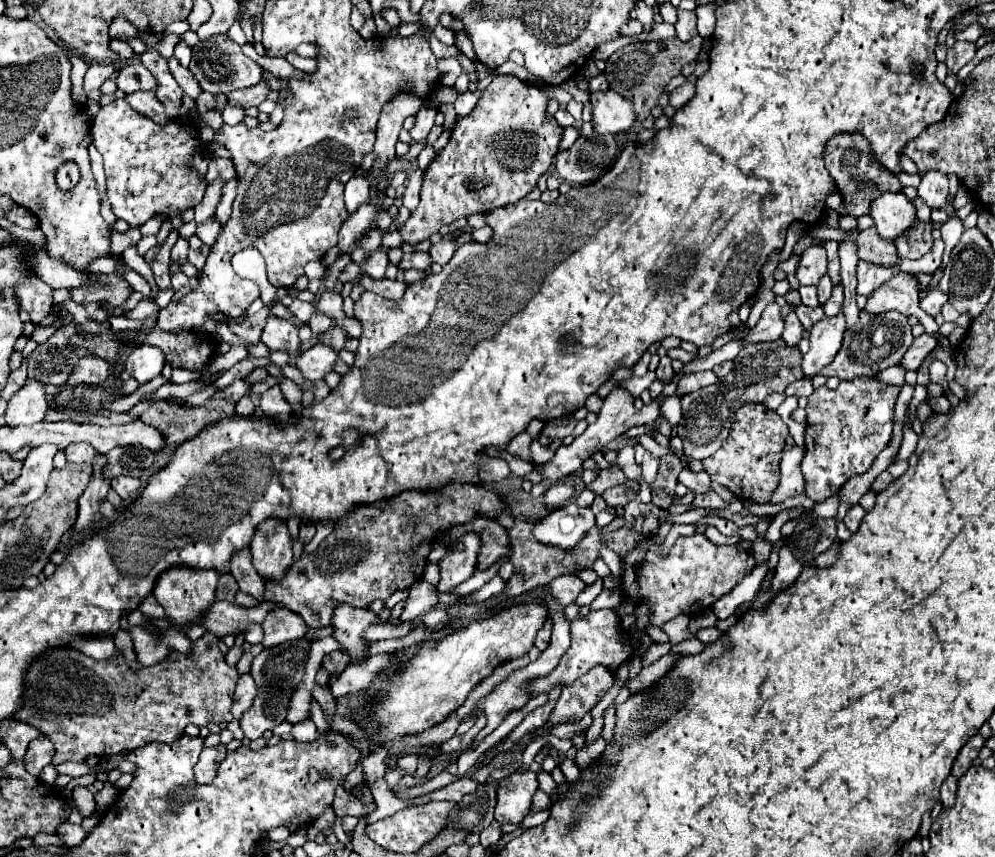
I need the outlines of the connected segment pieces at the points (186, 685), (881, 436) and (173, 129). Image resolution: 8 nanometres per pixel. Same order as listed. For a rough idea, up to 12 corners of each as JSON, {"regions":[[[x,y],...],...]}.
{"regions":[[[205,631],[131,669],[51,647],[15,711],[53,765],[233,719],[237,667]],[[897,385],[819,387],[807,405],[805,493],[865,473],[893,431]],[[125,99],[91,137],[113,213],[131,227],[203,199],[195,125]]]}

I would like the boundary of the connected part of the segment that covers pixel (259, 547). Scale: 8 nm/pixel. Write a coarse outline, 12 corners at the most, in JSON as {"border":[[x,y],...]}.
{"border":[[269,517],[251,541],[263,579],[293,563],[287,523]]}

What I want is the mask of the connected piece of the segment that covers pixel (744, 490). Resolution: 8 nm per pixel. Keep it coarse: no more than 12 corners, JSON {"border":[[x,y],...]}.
{"border":[[761,403],[735,413],[703,461],[711,481],[765,503],[789,429]]}

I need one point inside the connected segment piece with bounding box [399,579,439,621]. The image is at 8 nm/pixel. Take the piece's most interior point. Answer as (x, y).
(422, 597)

